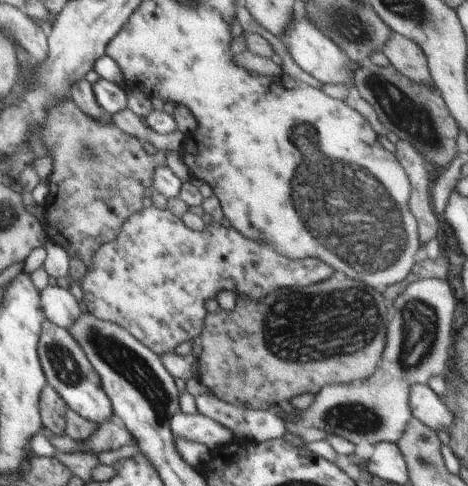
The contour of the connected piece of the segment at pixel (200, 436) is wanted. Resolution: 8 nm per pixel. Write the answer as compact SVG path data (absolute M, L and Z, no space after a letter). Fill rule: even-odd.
M179 411L171 420L170 429L174 438L184 438L204 444L212 452L218 447L229 444L232 438L235 438L232 430L200 412L192 415Z

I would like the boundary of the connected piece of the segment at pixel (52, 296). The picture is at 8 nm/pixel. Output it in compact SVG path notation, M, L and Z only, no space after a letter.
M48 284L41 292L42 308L46 314L46 320L50 320L61 328L67 328L72 322L78 320L81 306L70 290Z

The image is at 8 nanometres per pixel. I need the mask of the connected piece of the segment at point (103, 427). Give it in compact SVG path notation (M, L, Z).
M108 420L107 423L98 425L98 428L90 434L88 440L82 441L82 448L92 452L94 455L100 452L108 452L109 450L118 450L129 444L132 437L127 427L118 420Z

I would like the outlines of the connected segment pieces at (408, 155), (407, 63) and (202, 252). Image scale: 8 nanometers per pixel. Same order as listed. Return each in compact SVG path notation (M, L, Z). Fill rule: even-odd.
M399 140L396 143L394 156L400 166L404 168L410 182L410 200L408 200L408 210L410 210L418 228L420 248L424 252L427 243L436 237L440 224L439 217L434 212L434 205L431 204L430 174L428 163L423 154L420 154L408 140Z
M393 32L383 51L393 68L417 84L435 86L424 52L412 40Z
M153 205L136 212L123 225L118 239L104 244L92 256L92 266L86 268L80 287L83 304L90 313L101 320L122 326L140 344L146 345L156 356L161 357L175 353L180 344L199 338L202 334L202 318L206 316L204 302L216 298L220 290L234 290L235 294L257 301L280 288L319 284L335 274L336 270L319 257L308 256L304 260L292 260L286 254L276 252L272 244L250 240L225 221L212 220L204 226L202 232L196 232L187 228L172 212Z

